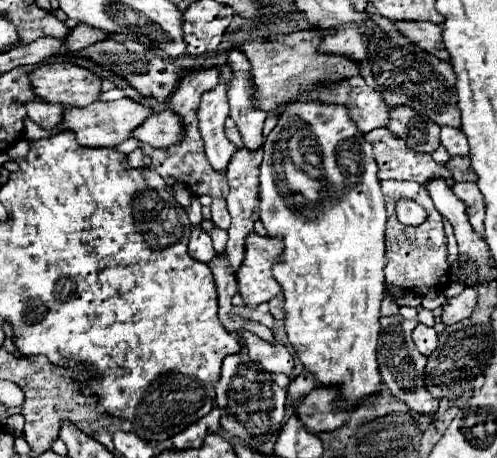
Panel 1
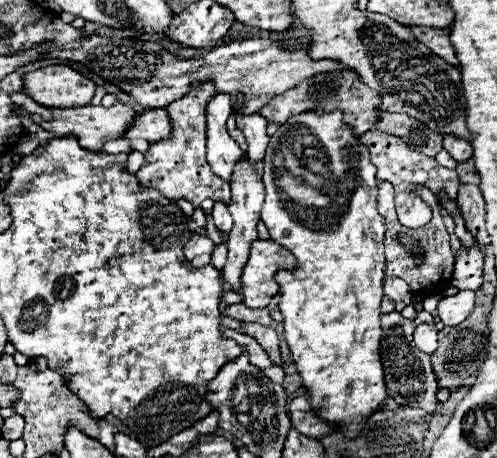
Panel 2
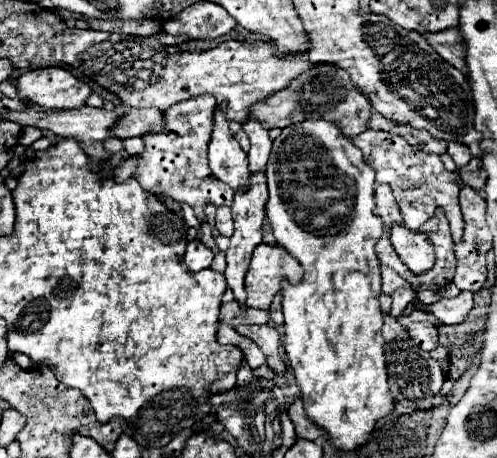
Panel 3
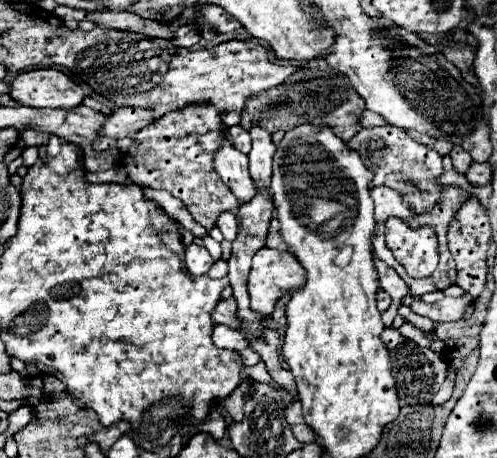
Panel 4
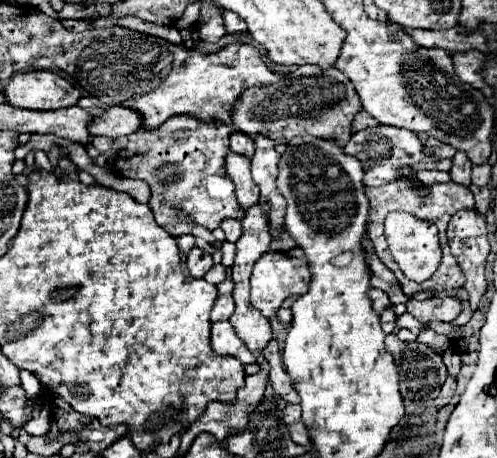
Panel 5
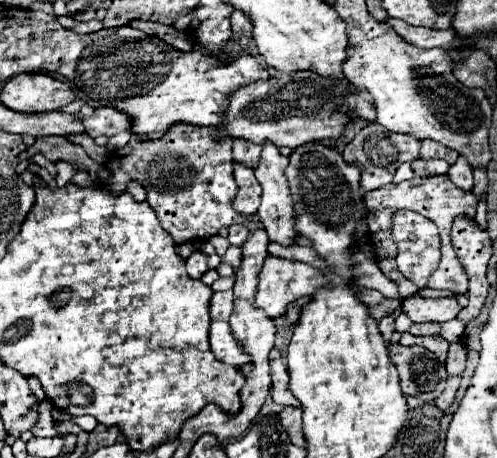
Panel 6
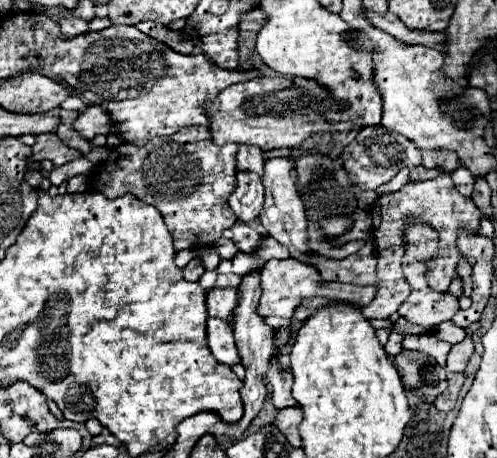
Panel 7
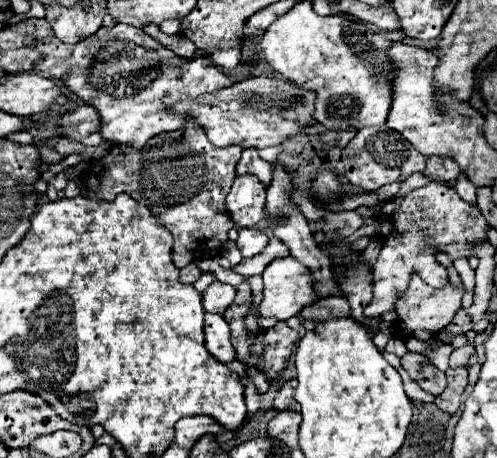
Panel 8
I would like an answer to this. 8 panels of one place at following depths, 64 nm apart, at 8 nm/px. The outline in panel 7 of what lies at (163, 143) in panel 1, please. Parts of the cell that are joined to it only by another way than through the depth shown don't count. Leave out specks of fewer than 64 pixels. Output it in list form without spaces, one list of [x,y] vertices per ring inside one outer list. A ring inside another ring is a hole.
[[[92,104],[78,112],[78,118],[74,120],[74,130],[82,138],[90,140],[96,134],[108,134],[112,130],[112,122],[110,122],[108,112],[104,112],[100,106]]]

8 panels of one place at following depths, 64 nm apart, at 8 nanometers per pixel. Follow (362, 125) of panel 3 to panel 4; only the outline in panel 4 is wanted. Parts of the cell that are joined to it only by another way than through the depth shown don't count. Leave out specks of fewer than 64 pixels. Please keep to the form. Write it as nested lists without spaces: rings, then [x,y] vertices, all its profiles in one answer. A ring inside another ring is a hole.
[[[326,60],[312,62],[308,66],[302,66],[298,72],[288,76],[284,84],[270,88],[268,92],[262,92],[260,96],[254,96],[244,106],[244,112],[240,116],[240,126],[244,130],[250,130],[254,126],[262,126],[266,132],[274,134],[278,130],[290,132],[300,124],[312,124],[312,126],[326,126],[332,128],[334,134],[348,142],[358,130],[358,118],[364,110],[362,98],[356,94],[352,84],[348,84],[348,78],[336,70],[332,70]]]

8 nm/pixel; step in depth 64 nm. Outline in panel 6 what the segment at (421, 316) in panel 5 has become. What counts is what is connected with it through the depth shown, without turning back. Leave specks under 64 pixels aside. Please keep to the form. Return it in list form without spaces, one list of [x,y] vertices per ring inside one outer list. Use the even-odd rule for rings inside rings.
[[[419,292],[406,298],[402,304],[402,312],[408,314],[412,322],[448,322],[462,310],[458,302],[456,308],[448,308],[448,298],[422,298]]]

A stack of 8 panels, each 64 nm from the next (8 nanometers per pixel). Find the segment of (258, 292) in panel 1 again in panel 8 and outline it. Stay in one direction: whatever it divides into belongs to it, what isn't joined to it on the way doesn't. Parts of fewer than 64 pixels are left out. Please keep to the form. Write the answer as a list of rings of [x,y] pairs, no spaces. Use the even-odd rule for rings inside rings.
[[[292,256],[272,260],[266,266],[262,278],[264,278],[264,300],[260,304],[260,314],[264,318],[272,316],[276,320],[288,320],[290,316],[298,316],[302,312],[302,308],[306,308],[314,302],[316,290],[312,284],[312,272]]]

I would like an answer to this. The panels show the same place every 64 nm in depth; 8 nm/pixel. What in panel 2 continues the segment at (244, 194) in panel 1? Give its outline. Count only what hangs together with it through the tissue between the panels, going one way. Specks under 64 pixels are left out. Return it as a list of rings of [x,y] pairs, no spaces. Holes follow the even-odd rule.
[[[248,158],[240,160],[240,164],[236,164],[234,170],[234,178],[232,178],[232,200],[228,204],[228,210],[234,218],[234,228],[228,234],[228,260],[226,266],[222,270],[224,280],[232,286],[234,292],[240,292],[240,272],[244,270],[244,264],[248,262],[248,252],[254,240],[258,240],[258,222],[260,222],[260,208],[264,202],[264,184],[262,184],[262,172],[264,166],[262,162],[248,162]]]

